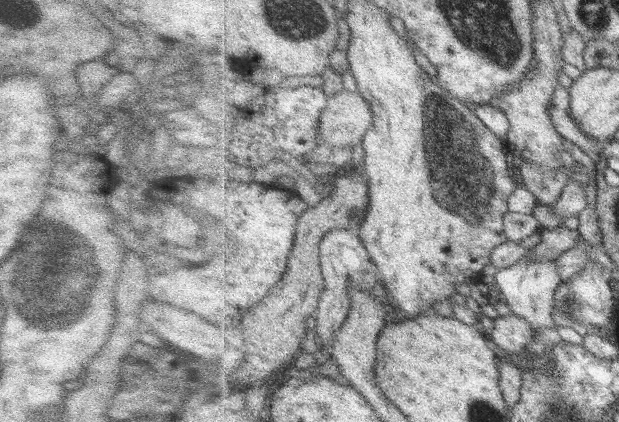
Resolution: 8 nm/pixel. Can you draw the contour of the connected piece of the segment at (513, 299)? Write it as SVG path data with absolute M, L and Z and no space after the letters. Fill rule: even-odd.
M530 250L519 263L505 269L498 269L494 276L495 288L501 295L501 301L509 305L511 313L531 322L536 329L536 335L540 335L545 328L558 327L555 325L553 315L558 313L556 309L557 291L565 281L555 260L539 261L531 255Z

